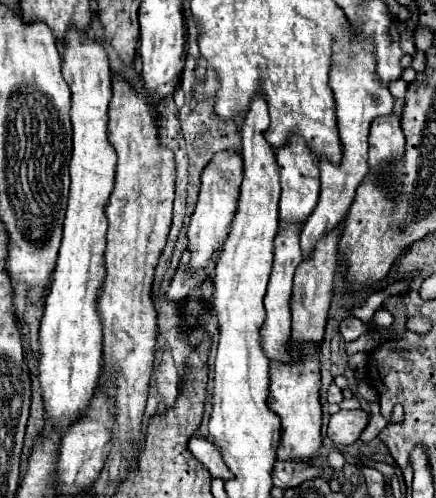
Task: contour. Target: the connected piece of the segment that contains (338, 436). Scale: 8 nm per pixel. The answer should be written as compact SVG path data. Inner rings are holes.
M340 409L336 415L330 417L328 437L334 443L350 445L360 437L360 433L366 425L368 425L368 413L364 413L362 409L354 409L354 411L352 409Z

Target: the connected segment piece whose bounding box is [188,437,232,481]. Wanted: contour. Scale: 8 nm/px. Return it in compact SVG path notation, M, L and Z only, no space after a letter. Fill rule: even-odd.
M192 437L190 443L188 443L188 449L190 449L190 453L196 457L196 461L198 461L212 477L222 479L222 481L232 479L230 469L224 465L224 461L220 461L220 453L216 453L210 437L206 437L206 439L204 439L204 437Z

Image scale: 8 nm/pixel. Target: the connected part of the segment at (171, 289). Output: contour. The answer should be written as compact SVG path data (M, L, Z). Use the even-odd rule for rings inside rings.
M184 251L180 263L178 263L178 269L168 285L168 291L166 291L166 299L172 301L172 303L180 303L188 297L190 289L196 285L196 281L192 281L192 277L188 277L188 273L184 273L184 265L188 265L188 251Z

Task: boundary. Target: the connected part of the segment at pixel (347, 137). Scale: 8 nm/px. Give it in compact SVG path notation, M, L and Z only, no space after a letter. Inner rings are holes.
M352 35L352 43L344 45L338 43L334 47L334 67L330 73L330 87L334 91L336 99L336 117L338 117L338 129L340 129L340 139L344 145L344 165L328 165L328 161L320 161L320 201L304 223L304 229L300 233L300 247L304 259L310 257L312 249L316 243L328 235L336 225L340 225L354 201L354 193L358 185L364 181L368 175L368 131L370 125L376 117L386 117L390 115L394 107L394 99L388 91L386 85L380 85L376 81L374 73L374 57L372 49L364 45L356 35Z

